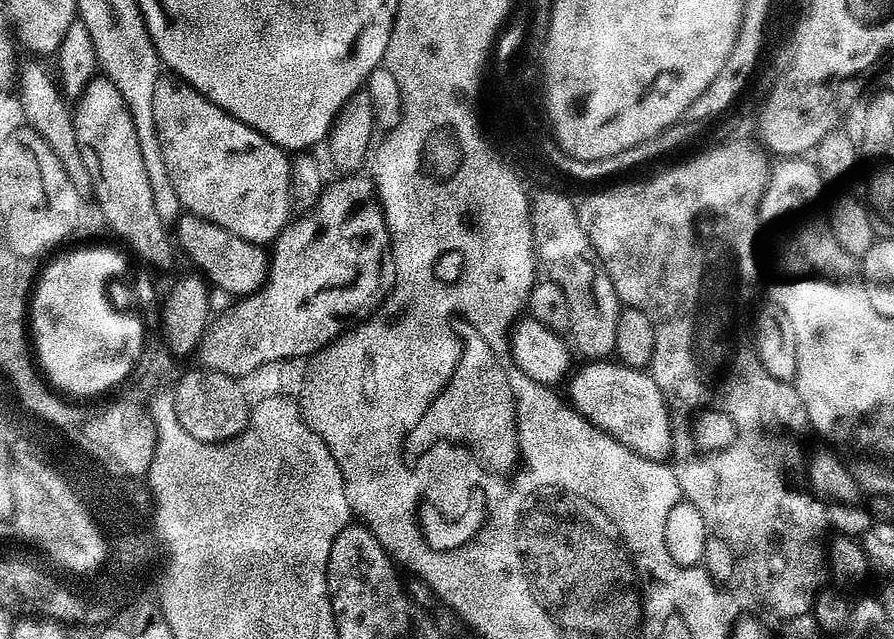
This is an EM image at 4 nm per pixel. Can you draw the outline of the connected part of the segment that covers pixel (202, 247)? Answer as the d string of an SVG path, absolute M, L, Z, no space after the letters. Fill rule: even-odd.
M184 214L179 217L179 220L180 225L177 226L176 232L174 228L179 251L181 253L184 251L201 268L199 271L203 273L207 283L213 289L221 288L222 291L236 296L235 298L243 298L252 296L257 292L258 285L262 286L268 281L270 256L261 245L246 242L242 238L222 230L222 226L203 220L200 216Z

